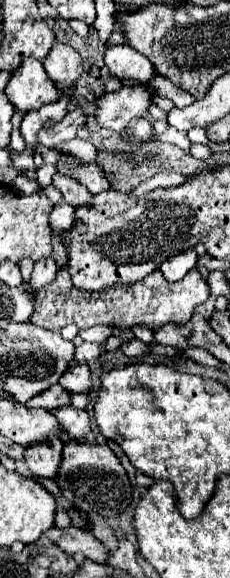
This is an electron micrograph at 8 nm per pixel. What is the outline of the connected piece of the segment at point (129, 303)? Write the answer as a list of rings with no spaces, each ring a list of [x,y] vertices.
[[[62,267],[58,269],[58,275],[52,283],[38,289],[36,305],[30,321],[50,331],[60,331],[70,323],[78,325],[80,329],[88,329],[94,325],[114,325],[122,331],[132,327],[148,327],[156,331],[168,323],[184,325],[192,317],[194,309],[200,303],[204,303],[208,297],[210,297],[210,287],[198,269],[188,271],[186,277],[178,283],[168,283],[160,271],[154,271],[152,275],[142,279],[140,285],[116,285],[104,289],[102,293],[88,293],[88,291],[78,291],[72,285],[68,267]]]

